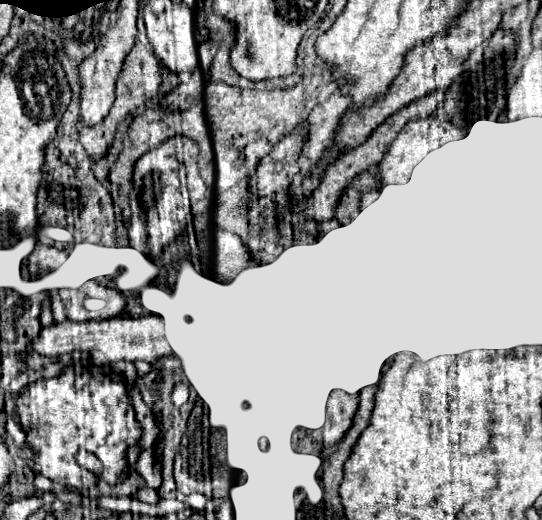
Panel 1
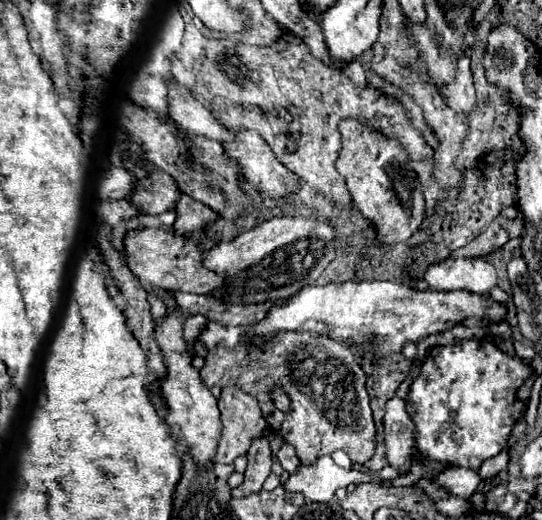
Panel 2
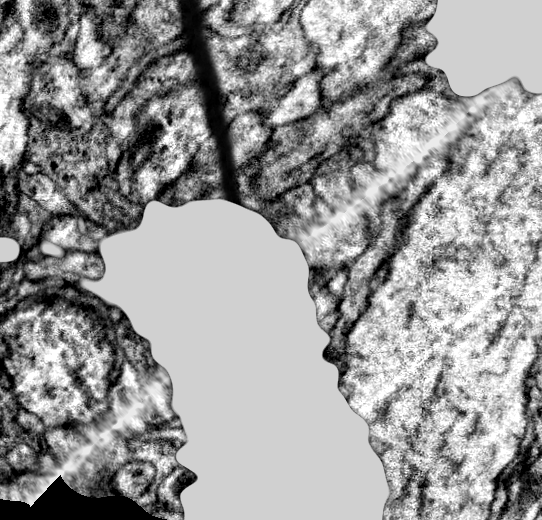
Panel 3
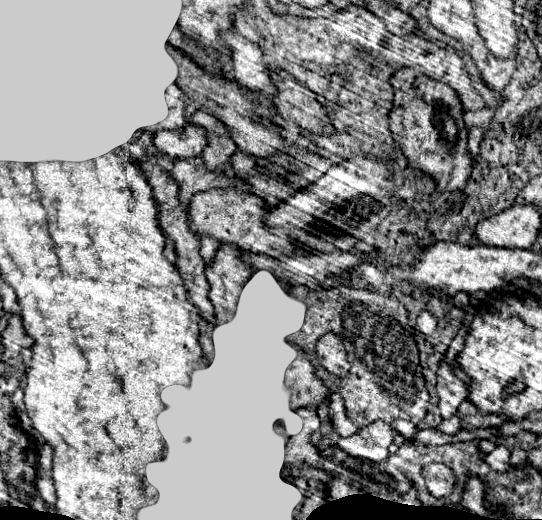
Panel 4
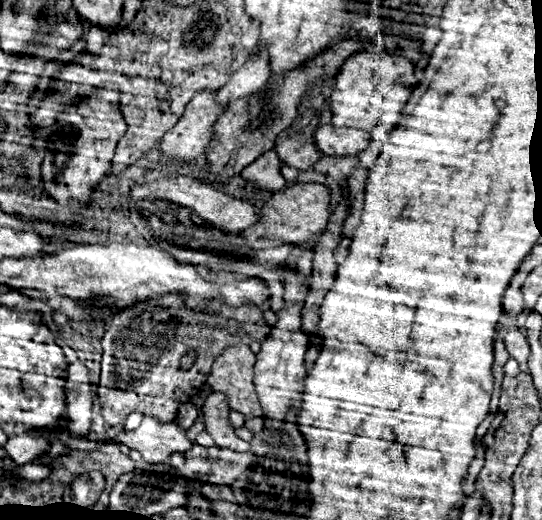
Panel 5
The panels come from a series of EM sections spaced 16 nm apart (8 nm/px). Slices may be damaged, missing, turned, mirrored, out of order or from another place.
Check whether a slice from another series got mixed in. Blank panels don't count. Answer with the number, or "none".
none

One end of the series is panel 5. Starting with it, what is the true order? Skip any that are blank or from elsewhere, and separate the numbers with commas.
5, 2, 3, 4, 1

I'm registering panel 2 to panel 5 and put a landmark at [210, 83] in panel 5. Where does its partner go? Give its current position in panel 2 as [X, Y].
[239, 124]

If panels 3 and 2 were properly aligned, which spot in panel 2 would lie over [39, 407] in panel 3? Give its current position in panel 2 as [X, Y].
[485, 448]

